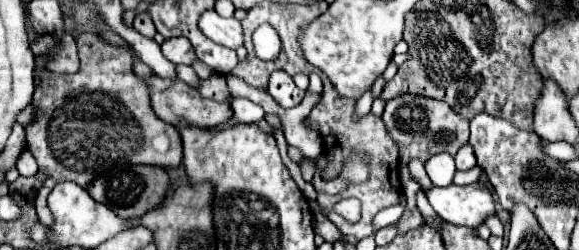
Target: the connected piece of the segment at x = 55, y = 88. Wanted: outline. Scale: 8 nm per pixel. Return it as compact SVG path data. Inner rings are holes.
M97 33L77 35L77 49L81 69L75 75L51 73L45 67L39 69L41 83L31 101L33 121L25 127L27 149L37 159L39 169L47 173L35 199L39 221L45 225L53 223L47 195L59 181L73 181L87 187L115 163L177 167L183 157L179 131L153 113L147 85L131 69L133 51L105 43ZM163 133L165 149L157 145Z

